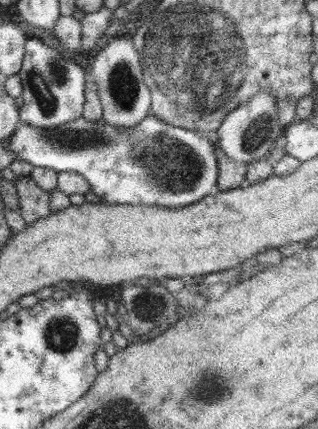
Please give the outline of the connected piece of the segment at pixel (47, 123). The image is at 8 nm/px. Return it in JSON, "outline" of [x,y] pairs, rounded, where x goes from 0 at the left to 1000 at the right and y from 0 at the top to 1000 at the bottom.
{"outline":[[[110,82],[91,84],[79,98],[66,161],[53,168],[72,200],[66,226],[75,242],[60,252],[66,284],[101,291],[113,303],[151,303],[258,273],[267,235],[264,168],[226,135],[182,124]]]}

